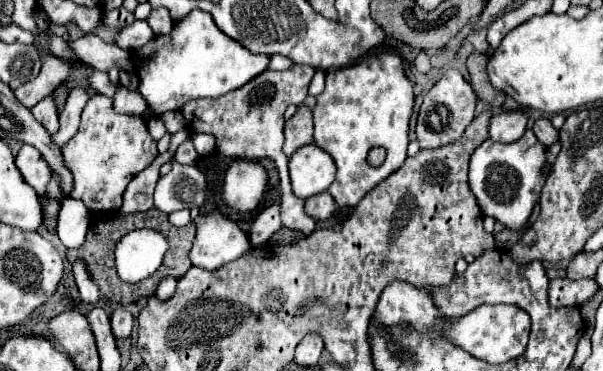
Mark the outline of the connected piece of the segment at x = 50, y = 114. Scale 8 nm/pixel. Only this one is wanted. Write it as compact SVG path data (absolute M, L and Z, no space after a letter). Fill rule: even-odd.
M48 95L48 97L42 99L38 105L34 105L30 111L32 111L32 115L36 117L36 121L40 121L40 123L48 129L50 135L54 135L54 133L58 131L60 123L58 123L58 109L56 109L54 97Z

